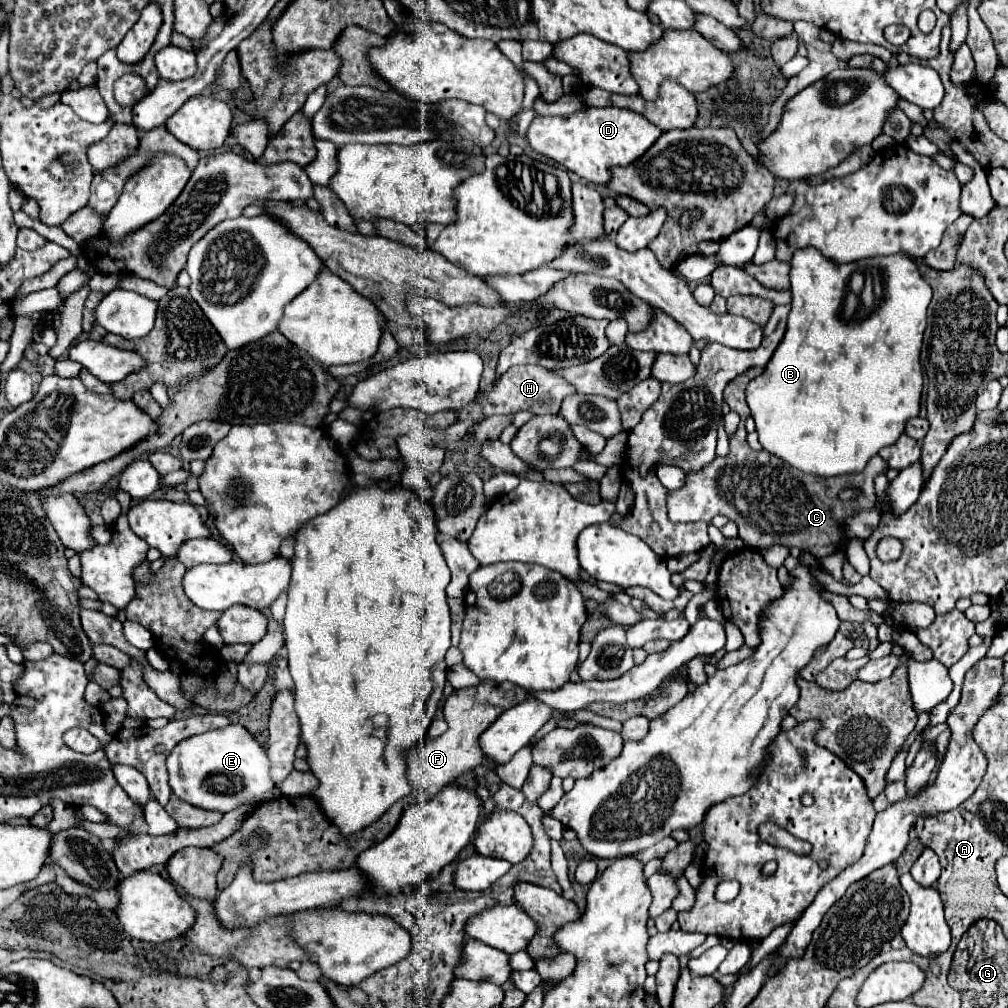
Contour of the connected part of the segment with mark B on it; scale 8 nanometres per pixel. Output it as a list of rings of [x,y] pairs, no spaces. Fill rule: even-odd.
[[[800,247],[794,251],[792,261],[790,261],[790,283],[792,283],[792,311],[788,315],[788,329],[780,345],[776,347],[774,355],[770,357],[768,365],[764,367],[764,373],[754,377],[748,387],[746,387],[746,401],[752,411],[752,419],[756,421],[756,431],[762,443],[762,449],[784,459],[788,465],[808,473],[808,475],[818,475],[818,477],[838,477],[838,475],[850,475],[850,473],[860,473],[870,457],[878,455],[882,447],[892,445],[902,433],[904,433],[904,423],[910,417],[916,417],[920,411],[920,395],[922,395],[922,367],[920,367],[920,349],[922,349],[922,335],[926,329],[926,309],[932,299],[930,285],[918,275],[918,267],[914,265],[912,259],[906,255],[888,255],[888,257],[868,257],[860,259],[854,263],[834,263],[832,259],[824,257],[816,247]],[[860,271],[866,277],[864,289],[860,295],[850,293],[850,277],[852,273]]]

